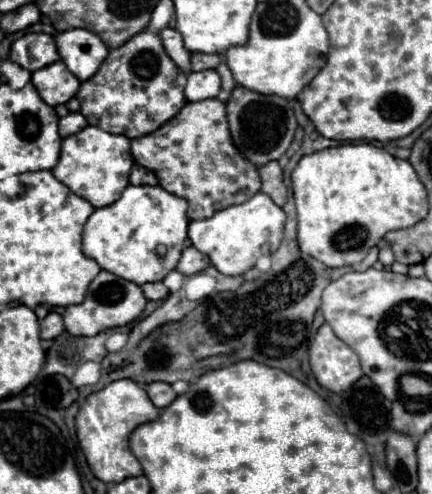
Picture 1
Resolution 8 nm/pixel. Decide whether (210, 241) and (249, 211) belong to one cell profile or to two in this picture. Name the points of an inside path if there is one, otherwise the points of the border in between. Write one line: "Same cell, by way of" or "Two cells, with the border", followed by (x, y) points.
Same cell, by way of (232, 231)

